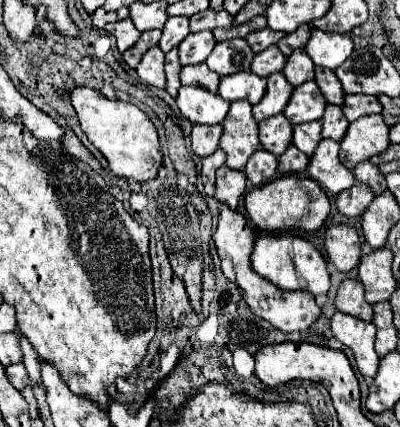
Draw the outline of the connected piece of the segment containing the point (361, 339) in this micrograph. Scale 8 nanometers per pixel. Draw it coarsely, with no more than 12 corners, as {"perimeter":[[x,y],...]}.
{"perimeter":[[335,312],[333,336],[351,348],[363,376],[375,376],[375,326]]}

